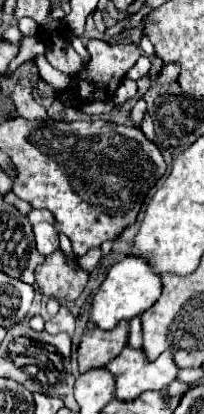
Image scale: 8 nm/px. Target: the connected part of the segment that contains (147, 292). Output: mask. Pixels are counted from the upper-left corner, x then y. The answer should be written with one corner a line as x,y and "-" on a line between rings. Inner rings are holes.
126,256
108,270
106,280
102,282
98,294
94,296
90,322
100,326
102,330
112,330
120,320
130,320
148,310
158,300
160,294
162,294
162,278
154,270
150,270
150,264
146,264
142,256

